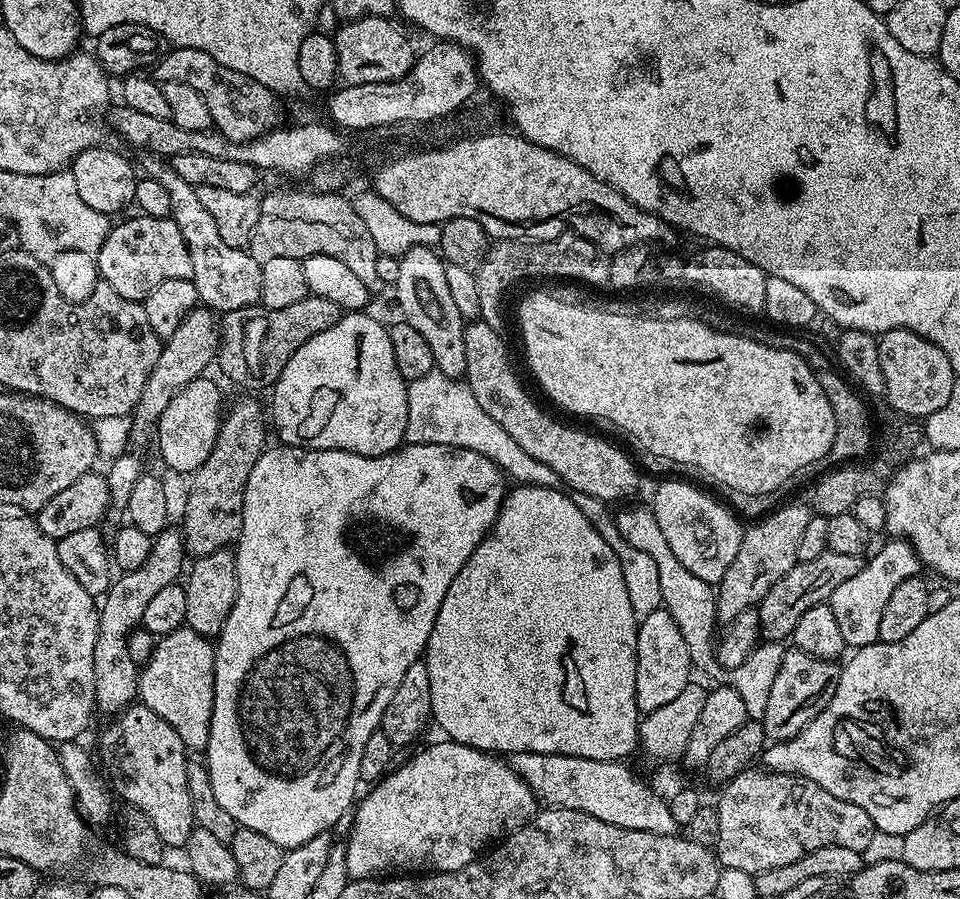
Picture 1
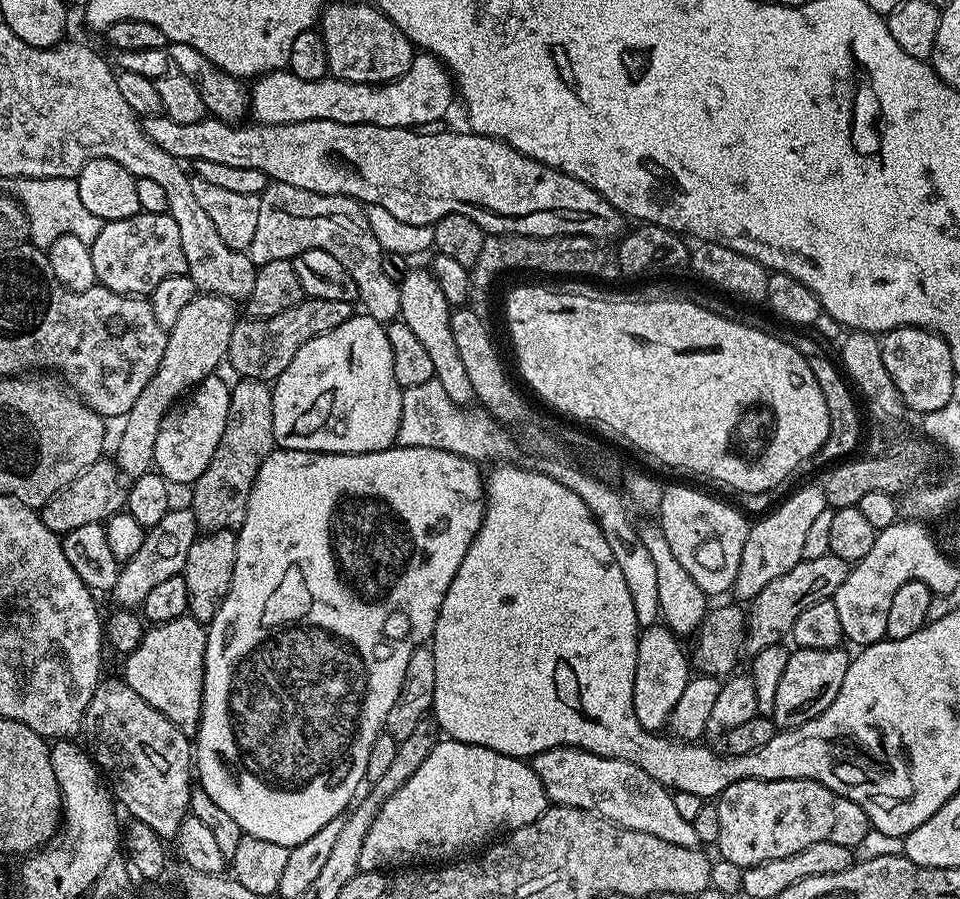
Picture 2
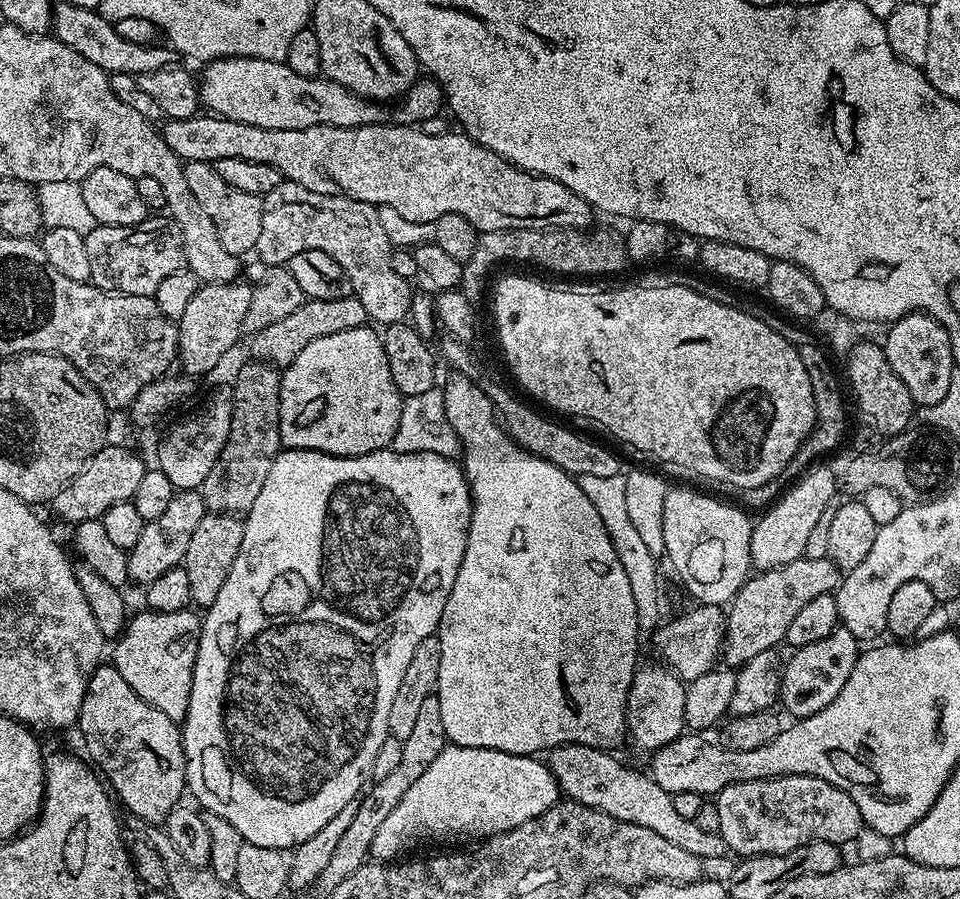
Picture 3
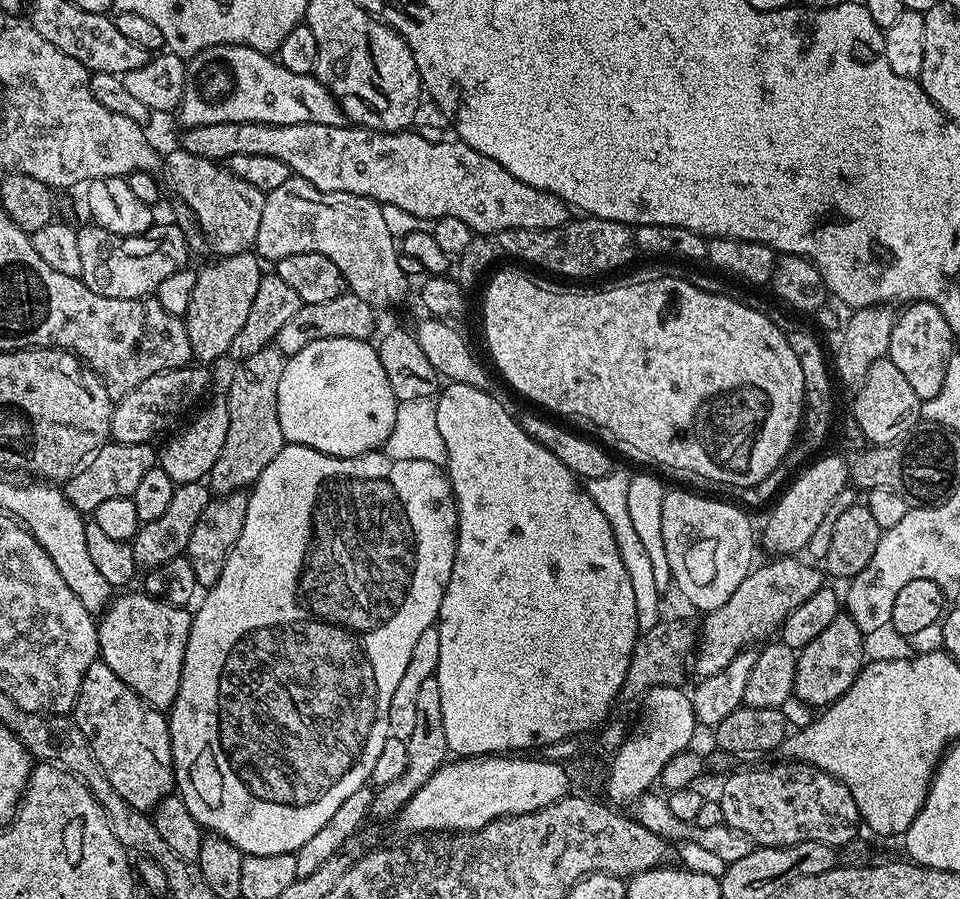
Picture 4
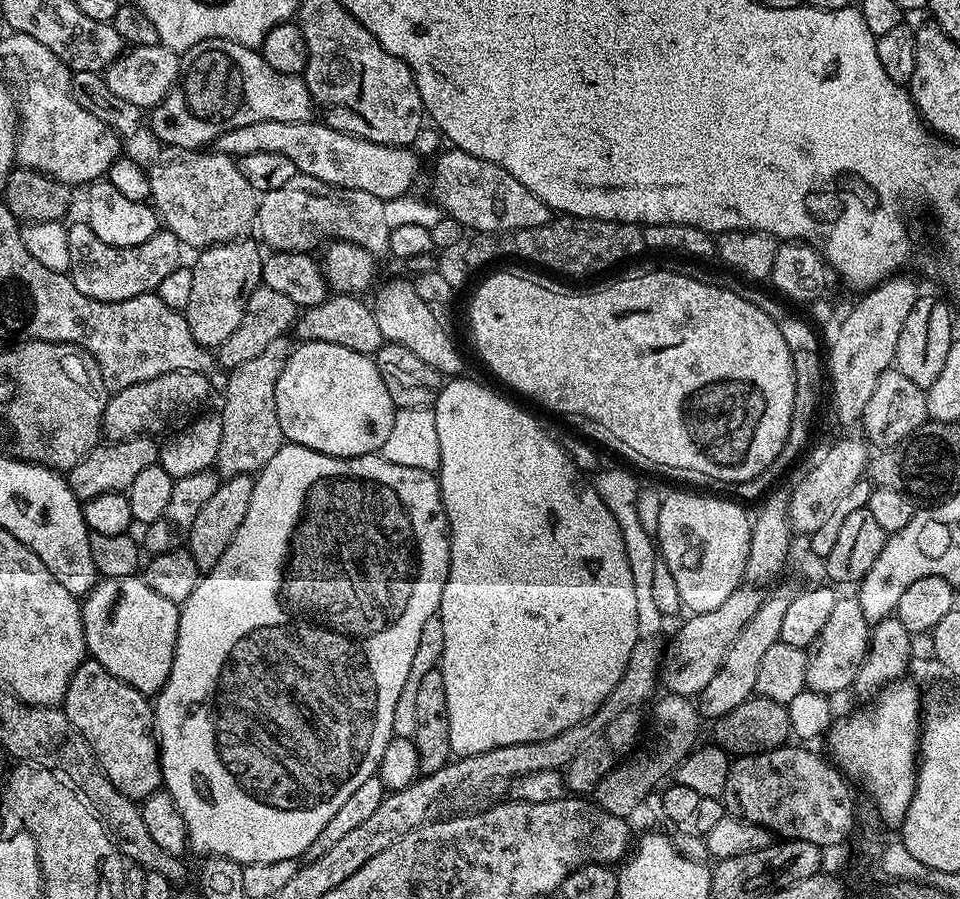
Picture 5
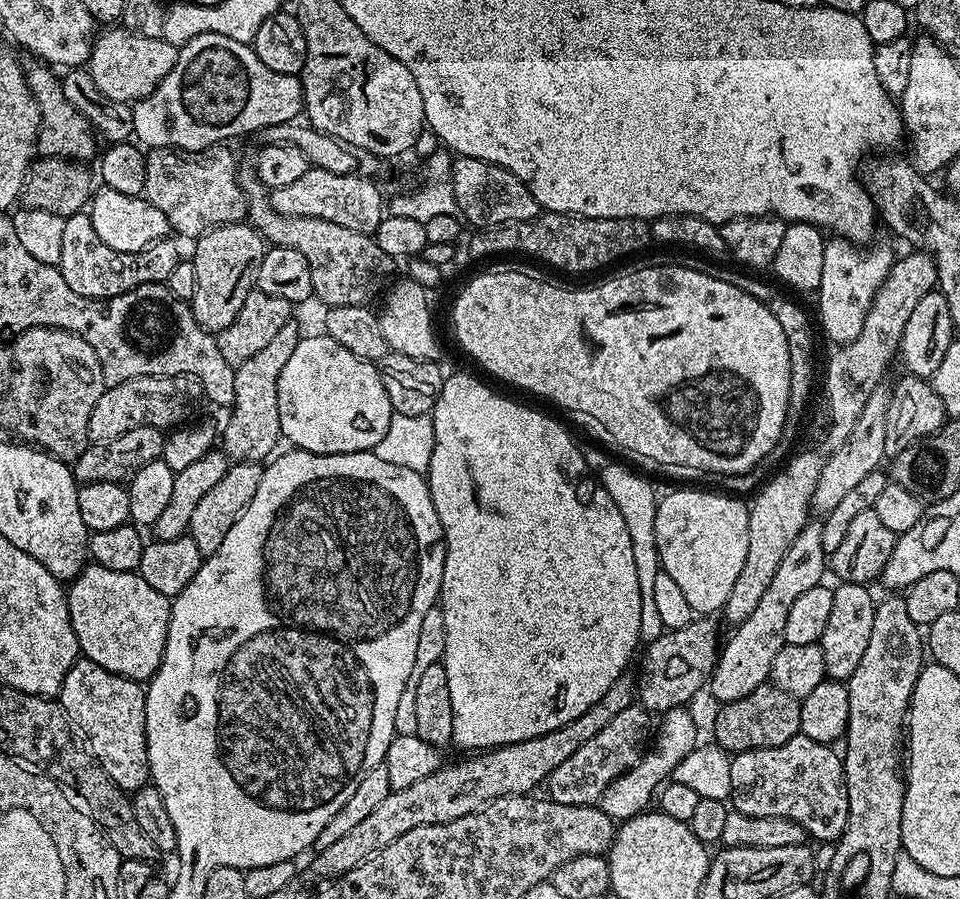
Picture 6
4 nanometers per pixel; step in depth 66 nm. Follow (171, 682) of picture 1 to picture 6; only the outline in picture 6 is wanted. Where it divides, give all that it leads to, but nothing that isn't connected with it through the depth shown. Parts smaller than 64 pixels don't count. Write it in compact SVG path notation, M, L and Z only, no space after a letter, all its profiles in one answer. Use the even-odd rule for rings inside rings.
M95 562L84 567L75 580L67 585L66 595L70 622L74 626L83 659L98 662L98 666L131 680L147 682L152 679L166 650L166 634L172 613L172 600L169 597L158 594L154 586L149 586L140 577L139 571L106 570L106 566Z

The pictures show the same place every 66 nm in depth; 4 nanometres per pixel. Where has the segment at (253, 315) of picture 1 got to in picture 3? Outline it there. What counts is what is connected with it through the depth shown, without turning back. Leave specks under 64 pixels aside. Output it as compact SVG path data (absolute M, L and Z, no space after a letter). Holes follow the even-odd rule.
M355 294L329 300L305 299L304 304L298 306L298 310L294 310L294 314L273 322L271 326L266 326L266 330L251 333L251 359L283 370L294 362L294 358L298 358L298 354L302 354L302 350L306 350L306 346L310 346L310 342L318 338L327 338L329 334L342 334L342 330L363 328L368 323L366 306L362 306L362 302Z

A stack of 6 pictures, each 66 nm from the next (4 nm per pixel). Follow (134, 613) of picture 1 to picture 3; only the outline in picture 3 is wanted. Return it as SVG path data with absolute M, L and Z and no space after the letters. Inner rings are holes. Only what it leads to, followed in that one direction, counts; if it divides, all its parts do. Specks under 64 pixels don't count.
M177 491L170 506L166 506L165 512L159 518L147 521L138 542L134 542L134 546L127 549L129 581L137 580L140 586L147 586L150 582L154 582L154 578L166 574L166 570L181 567L186 546L190 546L190 538L194 530L198 530L198 522L202 522L205 514L204 500L199 491Z

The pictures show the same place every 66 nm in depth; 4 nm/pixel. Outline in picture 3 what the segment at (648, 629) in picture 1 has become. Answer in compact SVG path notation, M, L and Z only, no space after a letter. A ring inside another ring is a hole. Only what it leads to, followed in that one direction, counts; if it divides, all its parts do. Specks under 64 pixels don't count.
M663 663L637 667L628 695L628 732L630 740L645 754L664 748L678 737L685 735L686 684L671 668Z

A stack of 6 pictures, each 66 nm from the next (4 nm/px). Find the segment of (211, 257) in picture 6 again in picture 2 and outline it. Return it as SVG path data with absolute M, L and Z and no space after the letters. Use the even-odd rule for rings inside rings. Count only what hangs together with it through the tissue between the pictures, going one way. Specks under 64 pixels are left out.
M197 294L184 307L180 317L174 321L174 326L167 329L166 354L162 354L162 362L154 378L146 382L146 390L138 394L138 402L130 406L128 415L122 420L124 429L120 432L120 441L116 444L116 456L114 455L114 463L121 477L133 481L142 474L153 471L154 441L158 438L162 418L181 397L201 384L207 376L213 375L220 363L225 363L230 338L238 322L236 308L237 305L225 296Z

